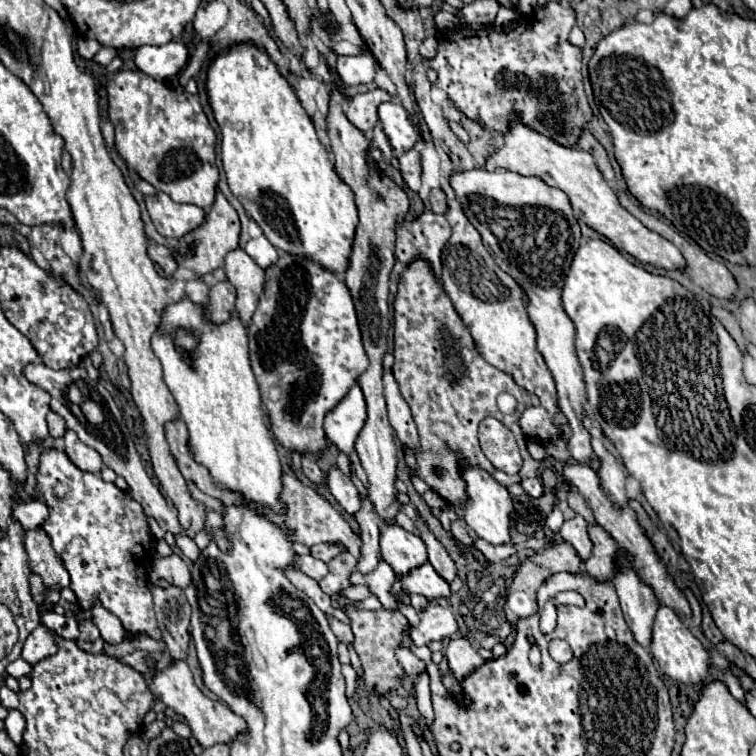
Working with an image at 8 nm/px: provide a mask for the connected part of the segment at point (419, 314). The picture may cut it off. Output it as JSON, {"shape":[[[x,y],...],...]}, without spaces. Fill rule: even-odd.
{"shape":[[[417,259],[411,265],[407,265],[399,277],[393,329],[393,375],[399,383],[403,399],[411,407],[411,415],[415,417],[421,439],[421,455],[417,455],[417,475],[447,503],[465,497],[465,483],[459,479],[459,463],[487,469],[493,475],[493,479],[505,487],[519,483],[523,477],[537,477],[541,471],[541,461],[535,461],[527,453],[527,439],[519,427],[519,415],[527,407],[539,405],[539,399],[533,393],[519,387],[507,373],[489,365],[477,353],[475,343],[467,327],[459,319],[451,299],[447,297],[445,289],[435,279],[433,271],[423,259]],[[503,391],[511,393],[519,403],[517,411],[511,415],[503,415],[497,409],[495,399]],[[485,417],[495,417],[501,423],[509,425],[521,449],[525,473],[501,473],[483,455],[477,441],[477,427]],[[437,469],[441,469],[441,473],[437,473]]]}

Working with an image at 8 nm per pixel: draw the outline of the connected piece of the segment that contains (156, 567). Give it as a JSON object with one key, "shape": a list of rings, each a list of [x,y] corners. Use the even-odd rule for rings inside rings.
{"shape":[[[175,553],[171,557],[153,561],[149,581],[153,581],[153,579],[167,579],[171,585],[175,585],[179,589],[187,589],[191,585],[191,573],[189,573],[187,565],[183,563],[183,559]]]}

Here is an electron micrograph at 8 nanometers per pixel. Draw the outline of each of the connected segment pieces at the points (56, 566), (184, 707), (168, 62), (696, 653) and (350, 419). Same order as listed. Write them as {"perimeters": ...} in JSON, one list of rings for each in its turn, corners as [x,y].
{"perimeters":[[[[37,527],[25,533],[25,547],[31,571],[43,579],[45,593],[47,591],[61,591],[69,585],[69,573],[61,565],[59,557],[55,555],[47,533]]],[[[173,661],[173,665],[167,667],[165,671],[155,671],[155,677],[151,679],[149,689],[153,693],[157,693],[157,697],[169,709],[173,709],[177,715],[181,715],[185,719],[185,723],[191,727],[193,737],[199,741],[199,745],[203,749],[217,745],[217,743],[229,745],[235,741],[235,735],[239,735],[239,731],[247,731],[247,723],[243,723],[243,719],[239,719],[225,703],[211,701],[199,691],[185,661]]],[[[179,41],[167,45],[143,45],[135,51],[135,65],[153,79],[167,79],[177,75],[187,63],[187,47]]],[[[671,607],[657,609],[657,615],[653,619],[653,637],[651,637],[649,651],[653,655],[653,661],[659,669],[659,673],[671,677],[673,681],[699,685],[709,675],[709,653],[705,651],[703,643],[689,631],[689,627],[683,625],[683,621],[677,617],[677,613],[671,611]]],[[[353,385],[349,393],[325,415],[325,437],[347,455],[353,451],[355,439],[365,423],[365,399],[359,385]]]]}

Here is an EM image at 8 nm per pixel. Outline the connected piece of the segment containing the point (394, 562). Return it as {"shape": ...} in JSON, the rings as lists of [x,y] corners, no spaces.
{"shape":[[[385,523],[381,527],[379,547],[381,557],[393,567],[397,575],[403,575],[427,561],[427,549],[423,541],[397,523]]]}

